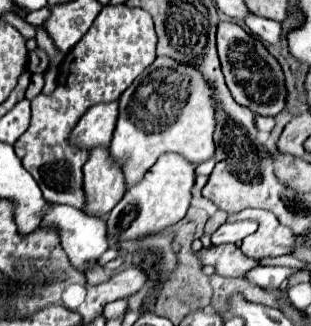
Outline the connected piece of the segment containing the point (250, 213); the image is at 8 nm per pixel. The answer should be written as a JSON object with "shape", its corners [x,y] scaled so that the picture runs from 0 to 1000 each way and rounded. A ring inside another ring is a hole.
{"shape":[[[794,644],[794,650],[768,650],[768,663],[736,663],[736,675],[794,675],[794,669],[826,675],[833,706],[781,736],[775,773],[788,785],[839,798],[839,791],[884,791],[942,773],[936,699],[897,687],[897,675],[871,663],[871,650]]]}

